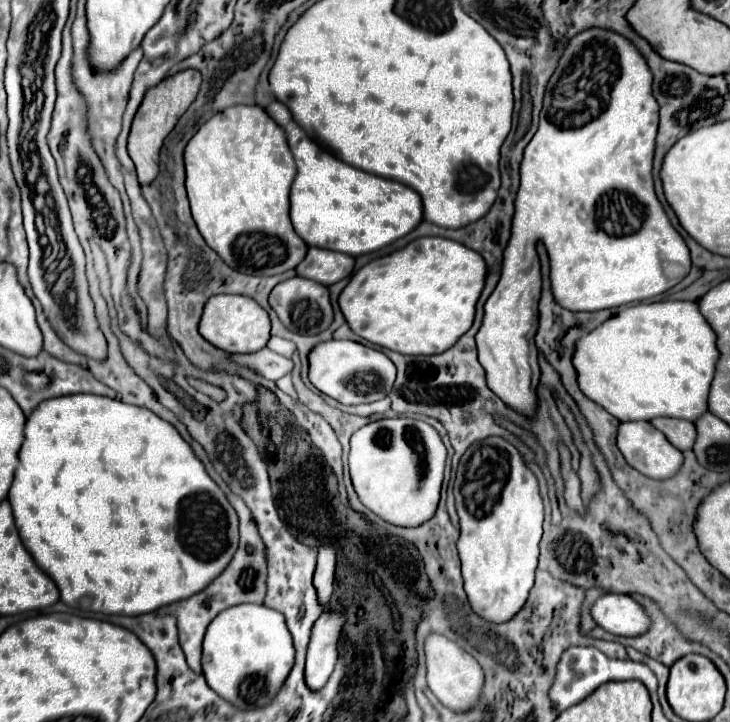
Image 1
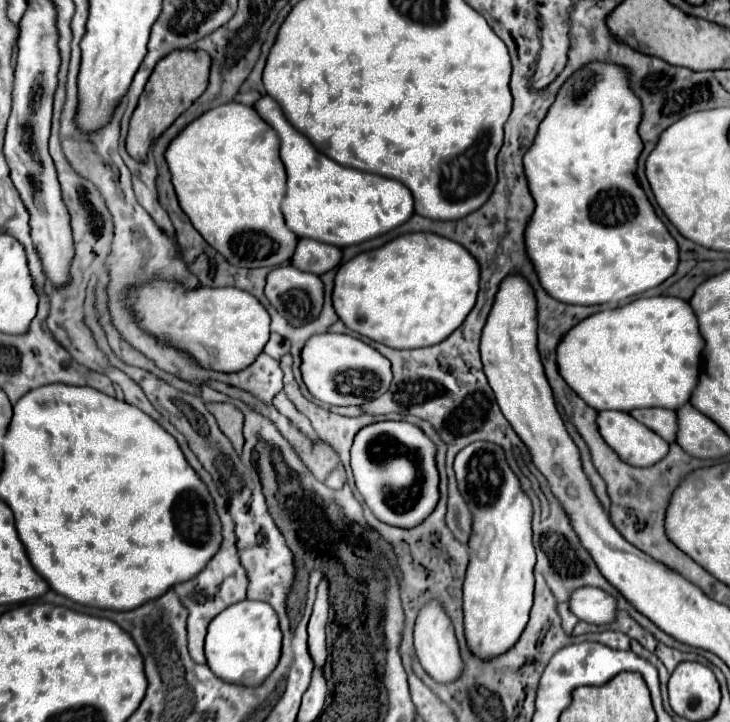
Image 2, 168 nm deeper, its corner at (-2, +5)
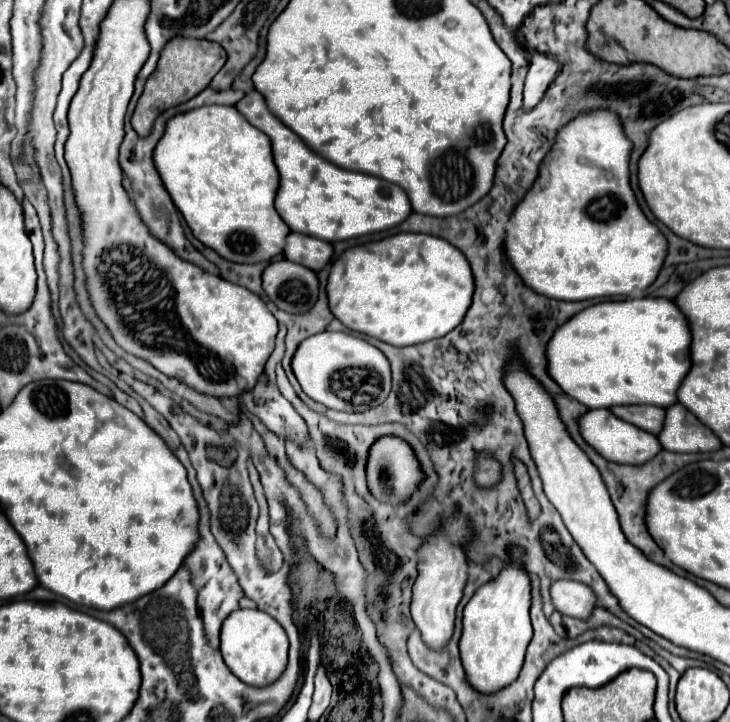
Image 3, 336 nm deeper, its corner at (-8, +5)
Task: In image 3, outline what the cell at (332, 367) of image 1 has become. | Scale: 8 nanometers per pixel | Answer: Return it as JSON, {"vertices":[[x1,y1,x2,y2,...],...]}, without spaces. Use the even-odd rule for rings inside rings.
{"vertices":[[320,332,304,340,292,358,292,372,312,400,340,412,376,408,390,394,388,358,366,340,344,332]]}

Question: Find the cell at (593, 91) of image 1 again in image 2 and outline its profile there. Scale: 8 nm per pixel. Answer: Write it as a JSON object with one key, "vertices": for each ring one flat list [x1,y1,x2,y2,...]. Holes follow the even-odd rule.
{"vertices":[[594,60,562,84,546,118,540,122,534,144,524,154,524,174,536,202,530,228,526,228,526,248,536,262,544,290,564,304,620,302,662,284,678,268,678,244,656,216,634,174,644,150,638,134,640,122,642,100,630,88,630,72,622,64]]}

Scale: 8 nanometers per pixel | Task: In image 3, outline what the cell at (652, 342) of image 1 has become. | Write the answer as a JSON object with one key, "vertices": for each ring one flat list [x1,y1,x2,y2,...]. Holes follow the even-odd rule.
{"vertices":[[634,298,622,302,600,302,584,308,560,328,548,342,548,374,574,400,586,408,610,408,616,404,652,404,668,408,676,402,676,388,690,368,688,324,668,298]]}

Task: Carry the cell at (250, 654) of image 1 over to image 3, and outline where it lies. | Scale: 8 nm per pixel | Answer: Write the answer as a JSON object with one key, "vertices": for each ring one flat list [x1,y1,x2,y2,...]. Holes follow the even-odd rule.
{"vertices":[[236,610,228,620,224,620,224,628,220,634,220,652,224,656,226,666,234,676,238,676,248,686,268,686,276,682,288,664,288,636,272,616,260,610]]}

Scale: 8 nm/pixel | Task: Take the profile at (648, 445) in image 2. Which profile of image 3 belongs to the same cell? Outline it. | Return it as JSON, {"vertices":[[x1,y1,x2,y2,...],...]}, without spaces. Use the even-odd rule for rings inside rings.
{"vertices":[[588,410,576,420,580,426,580,436,606,460,616,464,644,464,652,460,660,452,660,442,650,432,642,432,632,424,624,424,624,420,612,416,610,410]]}

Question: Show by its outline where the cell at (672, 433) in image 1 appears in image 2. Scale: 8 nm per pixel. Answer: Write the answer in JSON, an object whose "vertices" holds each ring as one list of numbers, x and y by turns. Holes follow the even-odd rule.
{"vertices":[[644,408,638,412,632,412,636,420,646,424,650,430,654,430,658,436,662,436,666,442,676,442,678,434,678,416,676,412,670,412,666,408]]}

